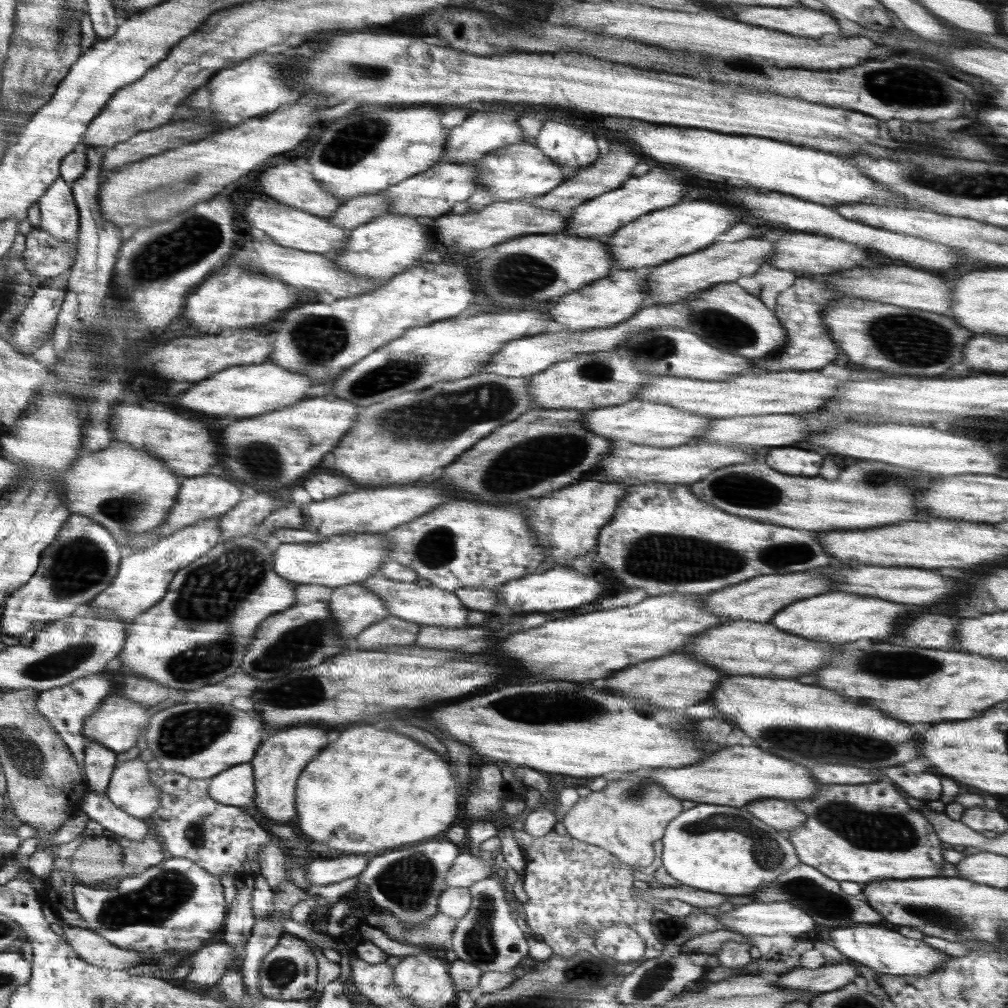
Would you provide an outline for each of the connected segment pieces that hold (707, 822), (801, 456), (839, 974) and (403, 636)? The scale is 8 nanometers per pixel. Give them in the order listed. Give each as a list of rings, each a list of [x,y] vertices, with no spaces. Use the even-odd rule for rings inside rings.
[[[698,804],[690,810],[683,810],[667,827],[661,840],[663,850],[660,860],[670,876],[680,880],[682,885],[726,895],[746,896],[758,892],[778,880],[787,870],[798,868],[801,863],[790,835],[784,830],[775,830],[762,819],[755,818],[748,806],[732,808],[716,804]]]
[[[774,448],[768,452],[768,458],[763,460],[774,470],[792,476],[818,476],[824,456],[810,450],[800,448]]]
[[[834,964],[834,966],[824,966],[824,968],[798,968],[788,974],[784,974],[776,984],[784,988],[794,988],[794,990],[808,990],[808,992],[830,992],[838,990],[846,984],[850,984],[856,976],[860,976],[860,970],[852,964]]]
[[[384,618],[374,625],[368,626],[360,638],[356,638],[360,650],[380,650],[392,644],[412,644],[420,632],[420,624],[406,622],[400,618]]]

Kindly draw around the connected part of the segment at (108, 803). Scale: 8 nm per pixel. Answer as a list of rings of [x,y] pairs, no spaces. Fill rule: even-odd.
[[[94,789],[88,791],[88,796],[84,798],[83,811],[113,833],[126,836],[128,839],[144,841],[149,834],[150,828],[146,819],[128,814],[116,806],[109,795],[102,795]]]

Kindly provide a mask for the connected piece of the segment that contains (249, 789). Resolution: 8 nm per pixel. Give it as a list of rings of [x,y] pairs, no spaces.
[[[249,764],[237,765],[225,770],[218,777],[212,779],[211,795],[220,802],[229,805],[241,806],[244,808],[254,806],[255,797],[258,792],[255,790],[255,769]]]

